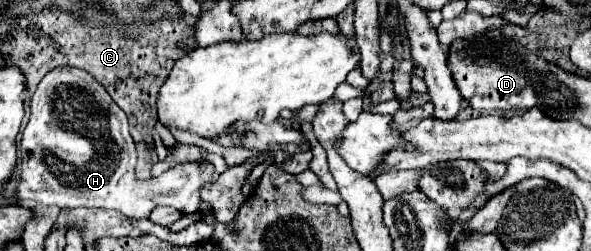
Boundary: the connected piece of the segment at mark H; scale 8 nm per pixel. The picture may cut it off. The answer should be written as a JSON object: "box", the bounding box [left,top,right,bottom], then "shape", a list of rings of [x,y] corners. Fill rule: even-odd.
{"box":[17,67,215,219],"shape":[[[57,67],[53,71],[49,71],[43,81],[39,83],[37,91],[33,93],[31,97],[31,115],[29,115],[29,121],[23,129],[23,137],[21,137],[21,143],[19,147],[23,149],[23,165],[21,165],[21,183],[17,187],[17,195],[19,199],[23,201],[39,201],[43,205],[57,205],[59,209],[75,209],[75,207],[103,207],[103,209],[115,209],[119,213],[123,213],[131,219],[146,219],[149,217],[151,209],[155,207],[169,206],[175,207],[177,211],[181,211],[183,214],[195,213],[199,209],[199,203],[201,203],[201,187],[205,183],[213,183],[213,177],[215,177],[215,167],[211,163],[183,163],[183,165],[175,165],[171,167],[169,171],[163,173],[163,177],[155,177],[155,179],[149,179],[149,181],[137,181],[135,179],[135,143],[129,135],[129,129],[127,129],[127,115],[119,109],[117,103],[113,103],[113,99],[109,97],[109,93],[103,89],[101,83],[97,83],[87,71],[81,71],[81,69],[75,69],[75,67]]]}

